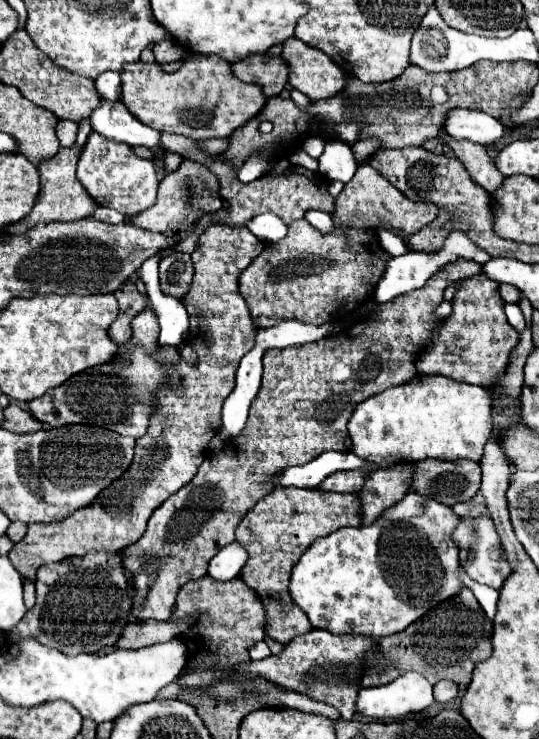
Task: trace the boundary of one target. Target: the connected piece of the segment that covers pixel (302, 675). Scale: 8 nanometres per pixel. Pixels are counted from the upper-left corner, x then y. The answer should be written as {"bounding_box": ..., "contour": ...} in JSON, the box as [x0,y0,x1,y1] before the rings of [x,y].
{"bounding_box":[240,629,374,721],"contour":[[[312,629],[310,633],[296,637],[292,643],[284,645],[280,655],[272,655],[262,661],[250,661],[240,667],[240,673],[264,677],[284,689],[296,693],[306,693],[316,701],[334,705],[344,721],[350,721],[356,713],[356,695],[360,689],[362,659],[366,651],[374,649],[374,641],[362,635],[332,635],[324,629]]]}

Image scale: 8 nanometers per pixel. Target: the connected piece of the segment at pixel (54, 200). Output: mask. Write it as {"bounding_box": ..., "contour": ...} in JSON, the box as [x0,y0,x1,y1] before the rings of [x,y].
{"bounding_box":[2,145,98,235],"contour":[[[74,145],[74,147],[68,147],[68,149],[62,147],[56,153],[56,157],[44,161],[40,165],[40,193],[38,193],[36,205],[32,207],[32,211],[24,219],[20,219],[18,223],[6,225],[2,231],[10,233],[10,235],[22,235],[24,231],[28,231],[30,227],[36,227],[40,223],[76,221],[76,219],[82,219],[82,217],[90,217],[98,205],[94,203],[94,199],[86,193],[86,189],[76,179],[78,157],[80,157],[80,149]]]}

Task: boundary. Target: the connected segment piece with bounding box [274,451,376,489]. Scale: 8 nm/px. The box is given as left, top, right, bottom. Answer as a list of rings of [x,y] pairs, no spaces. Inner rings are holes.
[[[326,451],[312,459],[310,463],[302,467],[288,467],[282,471],[282,475],[276,475],[274,483],[282,487],[304,487],[314,489],[318,487],[328,475],[336,471],[352,471],[352,469],[366,469],[374,471],[376,465],[360,459],[358,455],[342,453],[342,451]]]

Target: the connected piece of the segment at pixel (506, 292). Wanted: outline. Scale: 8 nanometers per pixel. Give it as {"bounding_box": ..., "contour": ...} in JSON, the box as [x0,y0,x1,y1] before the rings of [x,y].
{"bounding_box":[500,285,522,303],"contour":[[[500,285],[500,295],[506,303],[518,303],[522,293],[518,287],[512,287],[512,285]]]}

